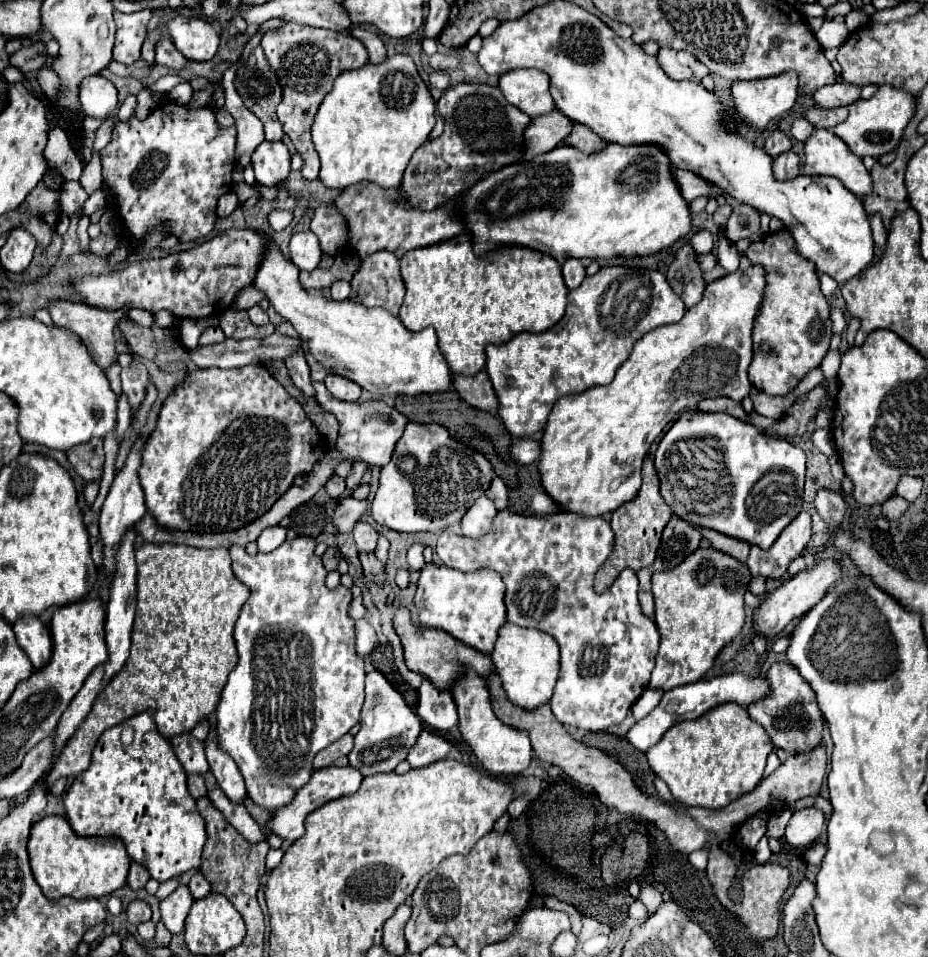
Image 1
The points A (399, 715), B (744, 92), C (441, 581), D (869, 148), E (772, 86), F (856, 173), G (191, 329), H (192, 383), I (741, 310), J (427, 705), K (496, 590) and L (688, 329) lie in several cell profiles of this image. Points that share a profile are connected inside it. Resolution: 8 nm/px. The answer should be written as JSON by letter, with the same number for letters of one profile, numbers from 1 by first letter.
{"A":1,"B":2,"C":3,"D":4,"E":2,"F":5,"G":6,"H":7,"I":8,"J":9,"K":3,"L":8}

